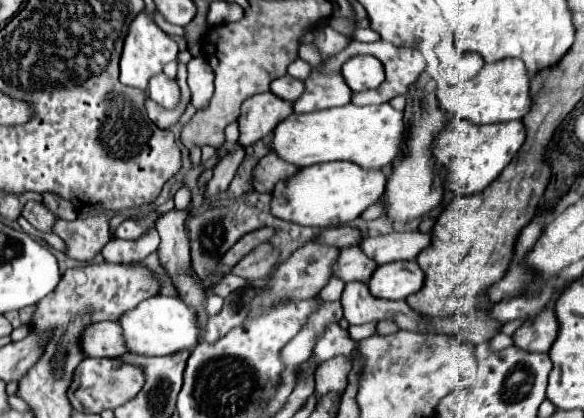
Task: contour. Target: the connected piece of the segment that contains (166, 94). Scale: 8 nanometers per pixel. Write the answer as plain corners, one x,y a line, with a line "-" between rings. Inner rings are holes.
158,73
148,83
148,97
166,109
174,109
180,101
178,83
174,79
168,79
164,73

